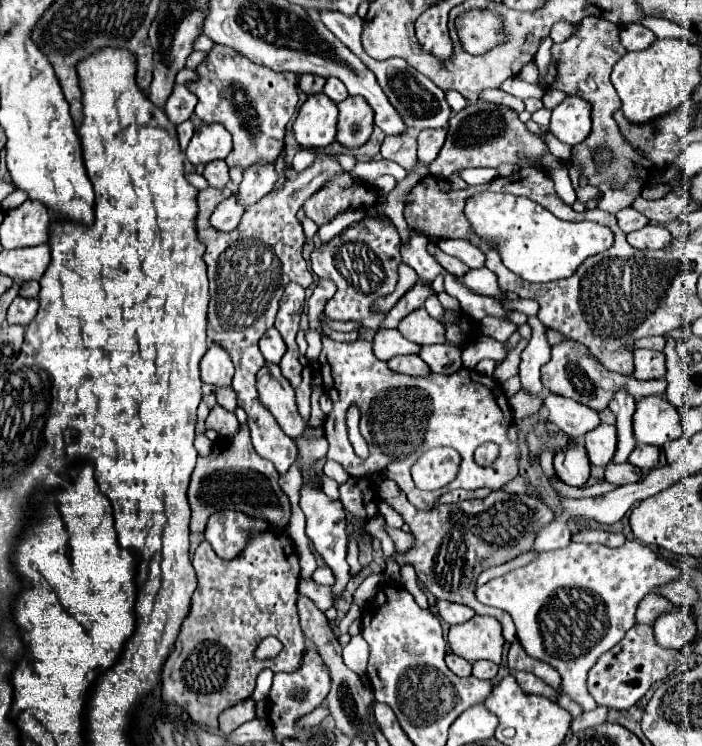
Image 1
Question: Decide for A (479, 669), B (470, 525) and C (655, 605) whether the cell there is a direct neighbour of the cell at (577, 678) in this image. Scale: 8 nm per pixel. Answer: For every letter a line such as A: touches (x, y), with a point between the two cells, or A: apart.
A: apart
B: touches (498, 608)
C: touches (640, 603)

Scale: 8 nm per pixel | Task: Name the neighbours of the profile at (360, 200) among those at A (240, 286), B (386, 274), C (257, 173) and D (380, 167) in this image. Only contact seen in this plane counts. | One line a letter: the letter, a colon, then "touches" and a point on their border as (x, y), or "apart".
A: touches (320, 187)
B: touches (377, 221)
C: apart
D: touches (360, 179)

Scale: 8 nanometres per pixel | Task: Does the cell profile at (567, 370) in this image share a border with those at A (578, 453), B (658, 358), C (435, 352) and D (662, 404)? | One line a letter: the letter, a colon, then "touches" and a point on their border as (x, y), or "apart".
A: apart
B: touches (647, 379)
C: apart
D: touches (650, 395)

